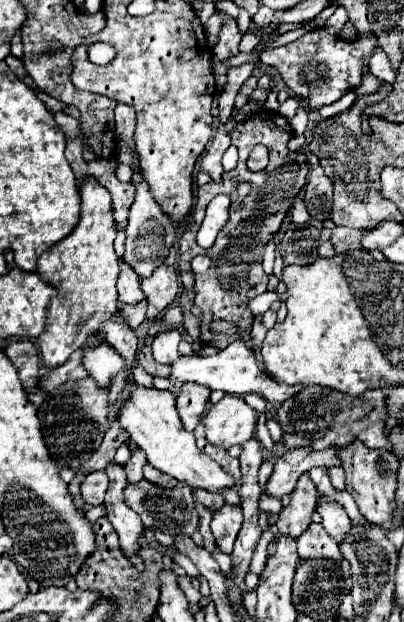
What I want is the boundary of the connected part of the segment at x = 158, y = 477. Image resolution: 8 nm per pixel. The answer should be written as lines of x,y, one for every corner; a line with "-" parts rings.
145,465
143,471
145,471
145,479
147,479
149,483
161,487
161,489
173,489
173,487
179,485
177,479
173,479
173,477
169,477
169,475
165,475
165,473
157,471
157,469
153,469
151,465

